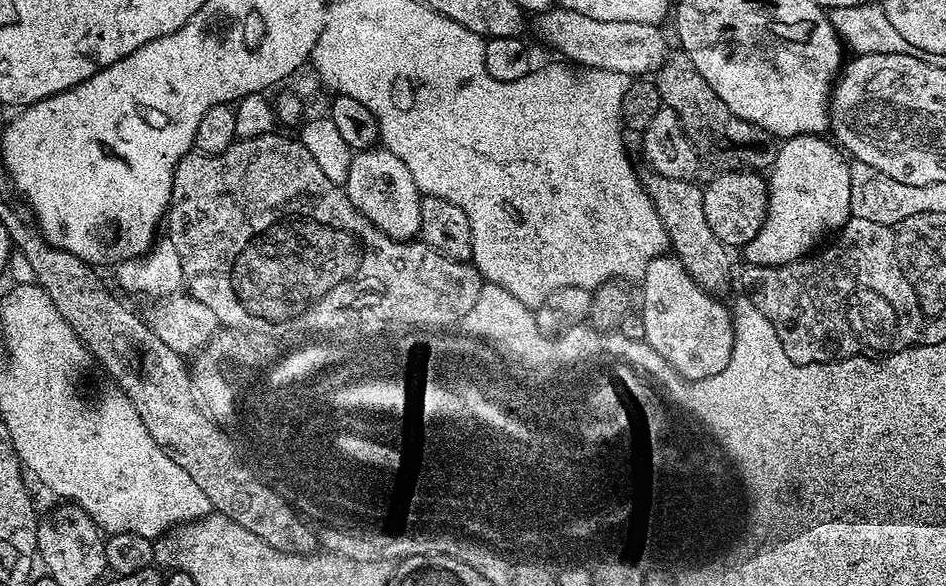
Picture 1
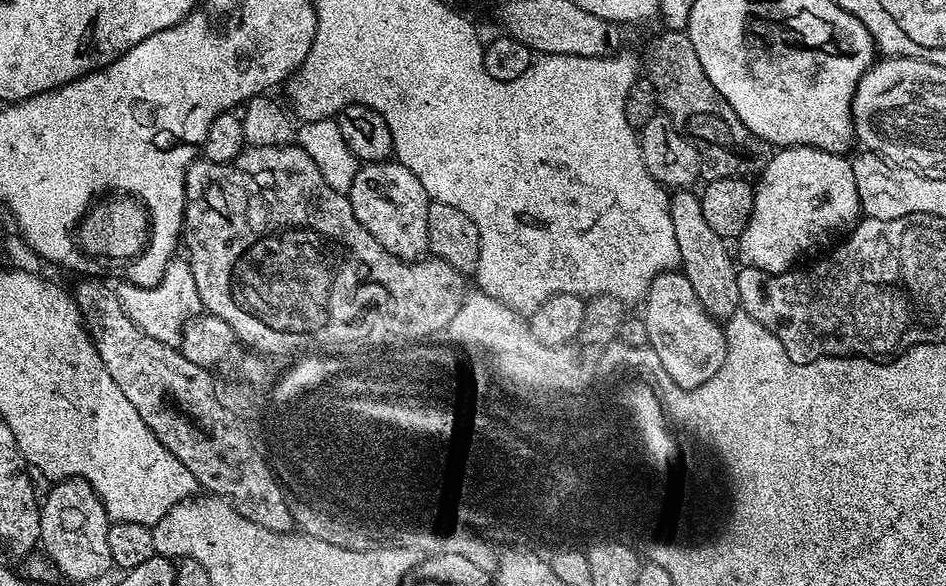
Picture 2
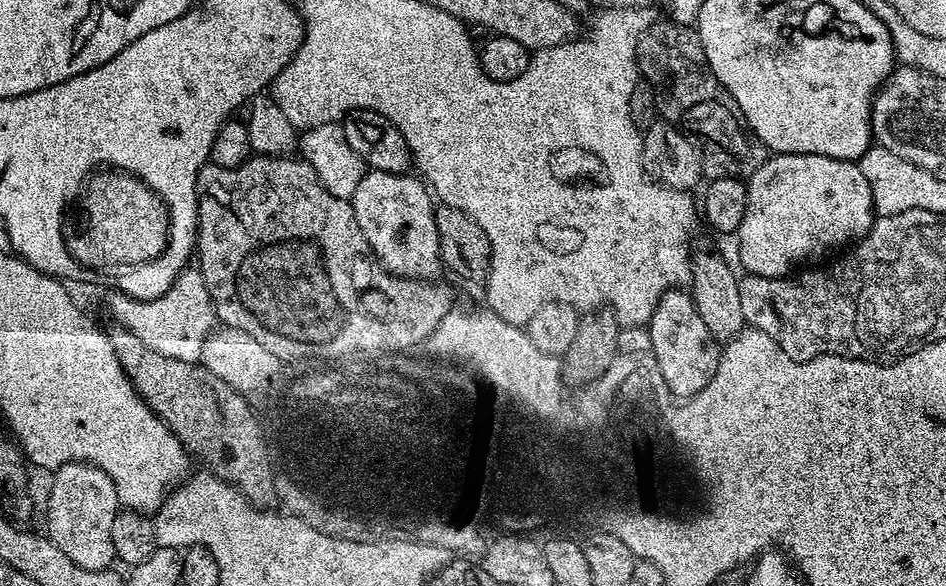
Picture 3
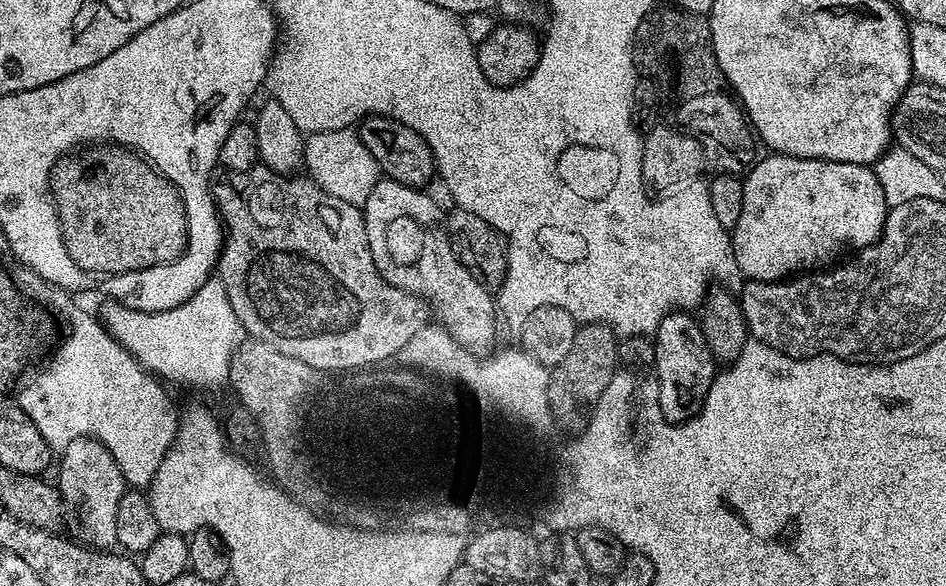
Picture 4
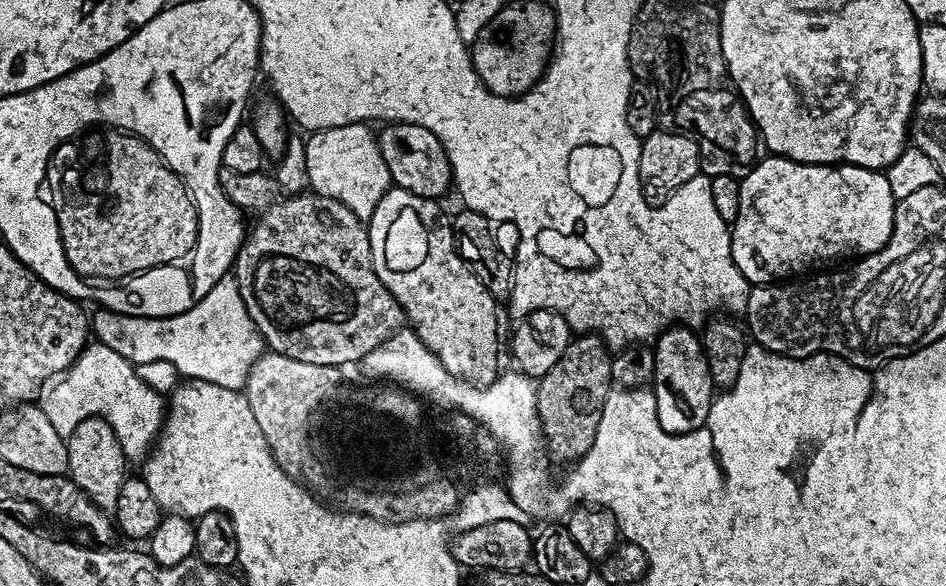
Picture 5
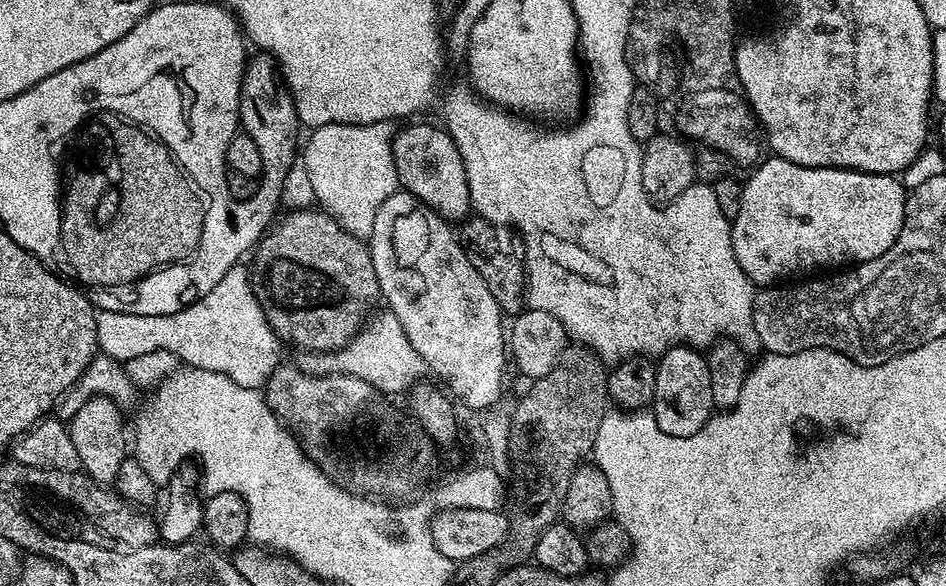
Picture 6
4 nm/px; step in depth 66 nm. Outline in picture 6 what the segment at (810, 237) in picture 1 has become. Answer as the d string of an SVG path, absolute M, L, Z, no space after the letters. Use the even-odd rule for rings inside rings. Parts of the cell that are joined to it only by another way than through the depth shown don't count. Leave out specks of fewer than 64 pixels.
M773 155L772 160L765 159L756 165L752 176L742 184L742 206L738 214L731 220L732 225L732 245L734 246L734 258L738 258L738 266L752 279L753 285L772 286L783 276L796 276L799 272L812 274L815 268L820 270L840 270L845 266L855 266L865 264L867 260L878 259L886 250L894 246L894 242L900 236L900 231L904 225L904 202L906 199L906 189L899 179L892 174L881 174L879 172L854 172L850 168L807 168L798 166L789 160L783 160L778 155Z

